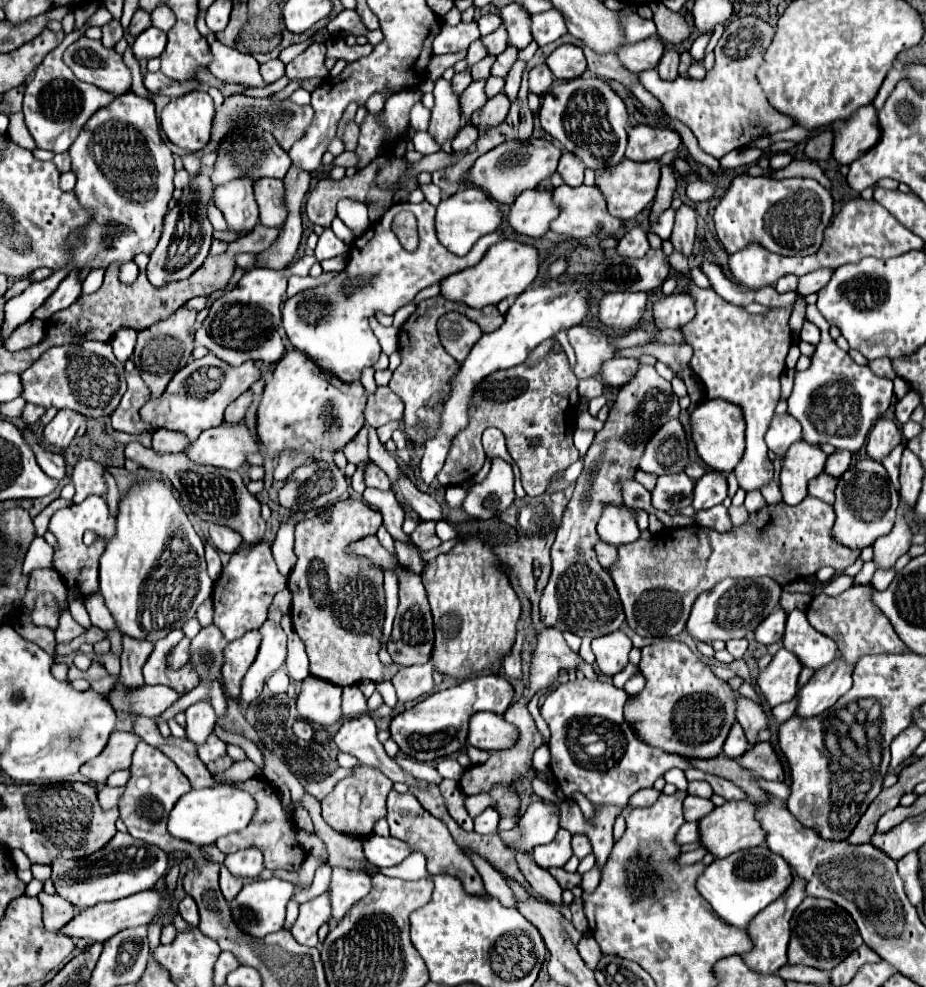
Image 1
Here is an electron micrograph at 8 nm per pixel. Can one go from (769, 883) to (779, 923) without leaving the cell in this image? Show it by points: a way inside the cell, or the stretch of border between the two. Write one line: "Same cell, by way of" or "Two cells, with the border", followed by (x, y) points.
Two cells, with the border (757, 915), (768, 907), (770, 903), (779, 899), (780, 895), (783, 895), (784, 891), (787, 891), (790, 886)

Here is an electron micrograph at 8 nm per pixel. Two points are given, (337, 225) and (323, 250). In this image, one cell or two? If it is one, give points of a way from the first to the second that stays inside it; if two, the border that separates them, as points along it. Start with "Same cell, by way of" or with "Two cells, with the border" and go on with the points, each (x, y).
Two cells, with the border (330, 228), (334, 232), (334, 235), (338, 236), (338, 239), (341, 239), (344, 243), (350, 245)

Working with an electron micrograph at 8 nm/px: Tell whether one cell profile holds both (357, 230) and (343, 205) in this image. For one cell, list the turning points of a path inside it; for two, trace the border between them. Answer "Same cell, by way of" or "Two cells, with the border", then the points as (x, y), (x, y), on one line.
Same cell, by way of (356, 218)

